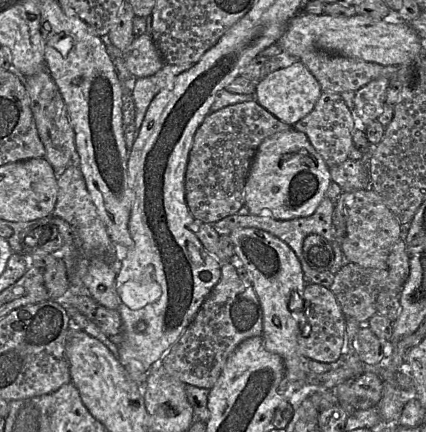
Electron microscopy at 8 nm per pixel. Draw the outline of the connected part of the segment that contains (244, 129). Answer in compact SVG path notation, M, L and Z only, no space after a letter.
M255 99L210 112L194 134L185 172L185 200L195 220L212 224L237 214L244 205L245 181L257 148L265 139L291 128L265 110Z

